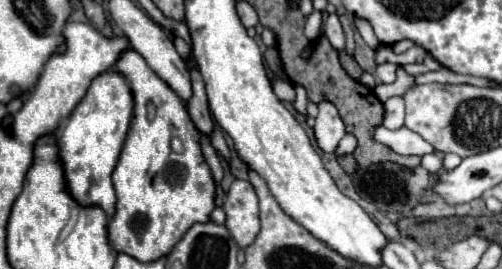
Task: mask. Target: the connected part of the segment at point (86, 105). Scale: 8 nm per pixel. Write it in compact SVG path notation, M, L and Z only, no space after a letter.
M105 70L97 76L83 100L75 106L67 122L59 128L59 148L61 160L65 164L67 190L71 196L83 204L101 206L109 216L115 212L115 190L111 184L111 172L121 154L125 136L129 132L133 116L133 92L125 76L117 70Z

